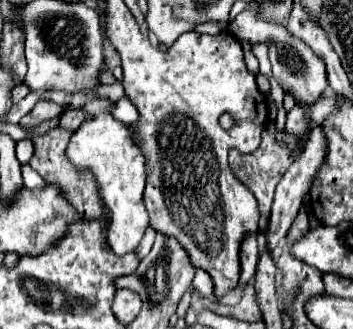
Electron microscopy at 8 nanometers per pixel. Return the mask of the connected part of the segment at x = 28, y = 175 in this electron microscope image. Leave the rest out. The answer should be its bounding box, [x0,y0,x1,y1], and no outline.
[22,163,44,189]

